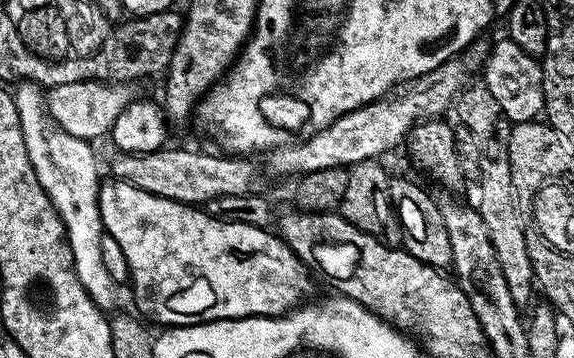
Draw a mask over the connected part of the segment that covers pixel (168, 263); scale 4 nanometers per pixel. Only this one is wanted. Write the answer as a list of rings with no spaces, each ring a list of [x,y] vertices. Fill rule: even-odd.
[[[109,179],[102,180],[97,191],[97,206],[101,216],[101,227],[111,239],[119,243],[129,268],[128,280],[133,281],[133,293],[137,296],[137,305],[142,309],[142,314],[153,312],[161,327],[176,327],[178,325],[202,325],[204,321],[231,321],[234,317],[279,317],[288,314],[298,308],[306,300],[305,297],[313,289],[313,281],[310,270],[303,262],[293,254],[293,248],[287,242],[281,240],[276,232],[269,229],[251,227],[247,223],[235,223],[234,221],[220,221],[205,212],[204,208],[184,205],[183,202],[175,202],[169,198],[161,198],[159,195],[140,190],[131,182]]]

